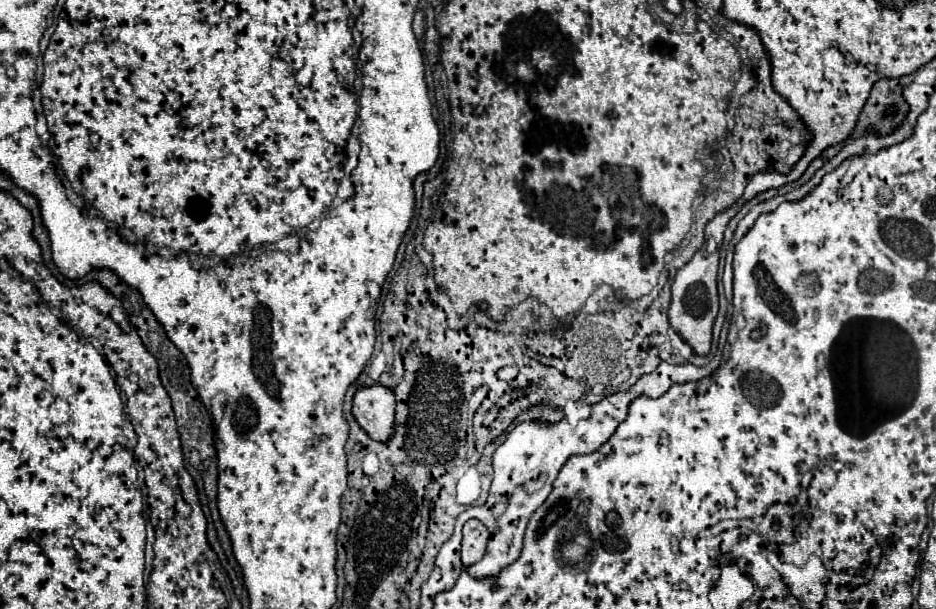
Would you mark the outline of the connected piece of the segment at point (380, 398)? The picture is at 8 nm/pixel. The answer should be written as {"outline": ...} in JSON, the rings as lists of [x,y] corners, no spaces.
{"outline":[[[367,386],[357,390],[355,398],[353,398],[353,414],[357,418],[357,422],[361,424],[361,428],[379,442],[385,442],[387,438],[391,438],[391,426],[395,422],[395,394],[393,390],[385,388],[385,386]]]}

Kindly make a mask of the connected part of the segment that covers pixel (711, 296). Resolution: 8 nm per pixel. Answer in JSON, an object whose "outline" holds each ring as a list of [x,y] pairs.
{"outline":[[[699,250],[691,262],[687,262],[683,268],[679,268],[673,284],[671,284],[671,306],[669,306],[669,324],[691,344],[691,348],[705,356],[711,350],[711,328],[713,320],[717,316],[717,262],[719,258],[715,254],[703,254],[705,250]]]}

